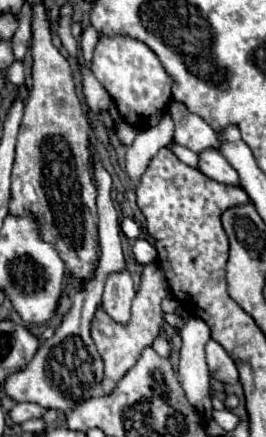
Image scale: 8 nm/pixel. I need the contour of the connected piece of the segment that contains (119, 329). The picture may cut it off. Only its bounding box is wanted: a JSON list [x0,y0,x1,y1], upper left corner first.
[91,264,169,394]

